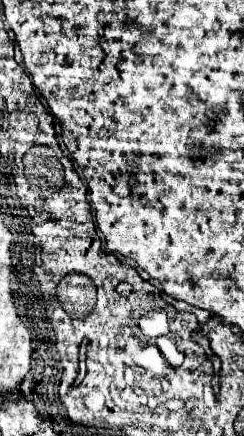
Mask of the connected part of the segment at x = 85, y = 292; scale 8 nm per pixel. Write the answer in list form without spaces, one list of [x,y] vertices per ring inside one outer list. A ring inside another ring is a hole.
[[[68,272],[64,282],[56,286],[56,294],[60,294],[60,306],[64,306],[68,314],[76,314],[76,318],[84,318],[88,310],[96,310],[100,304],[100,286],[94,286],[88,274]]]

